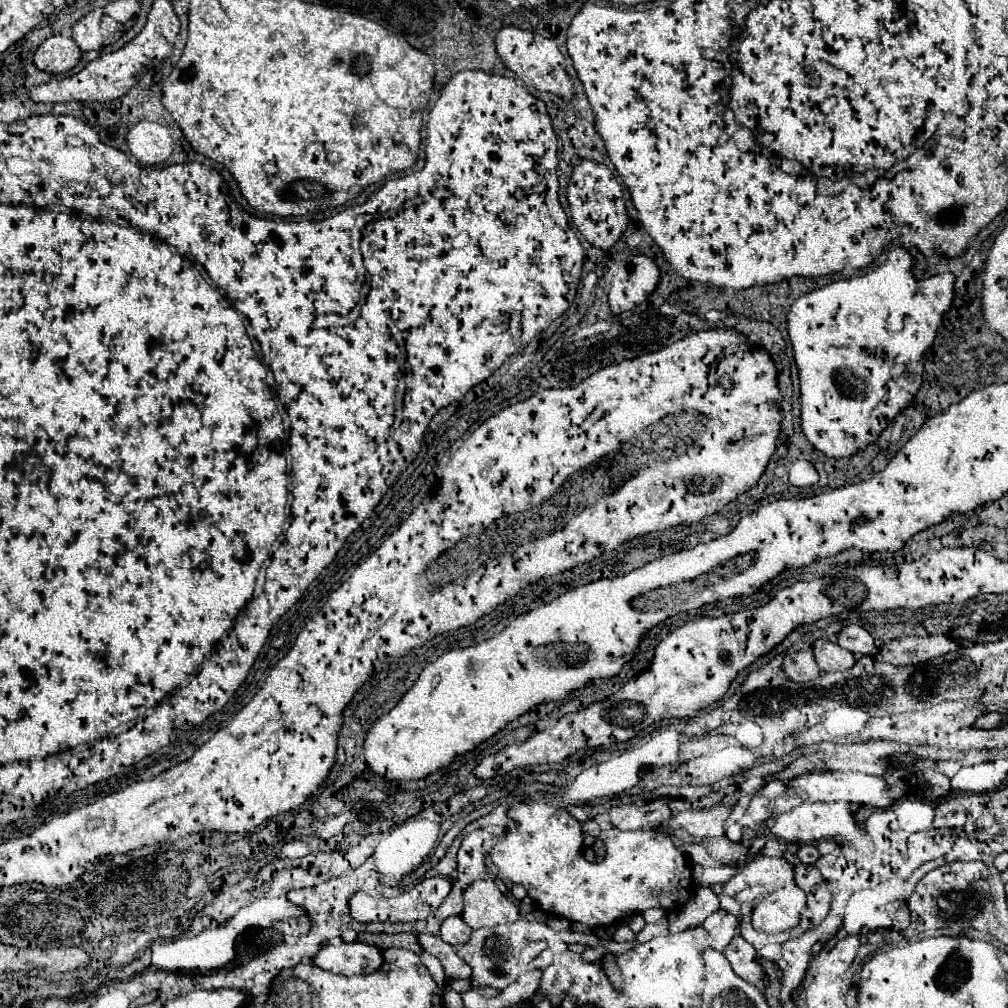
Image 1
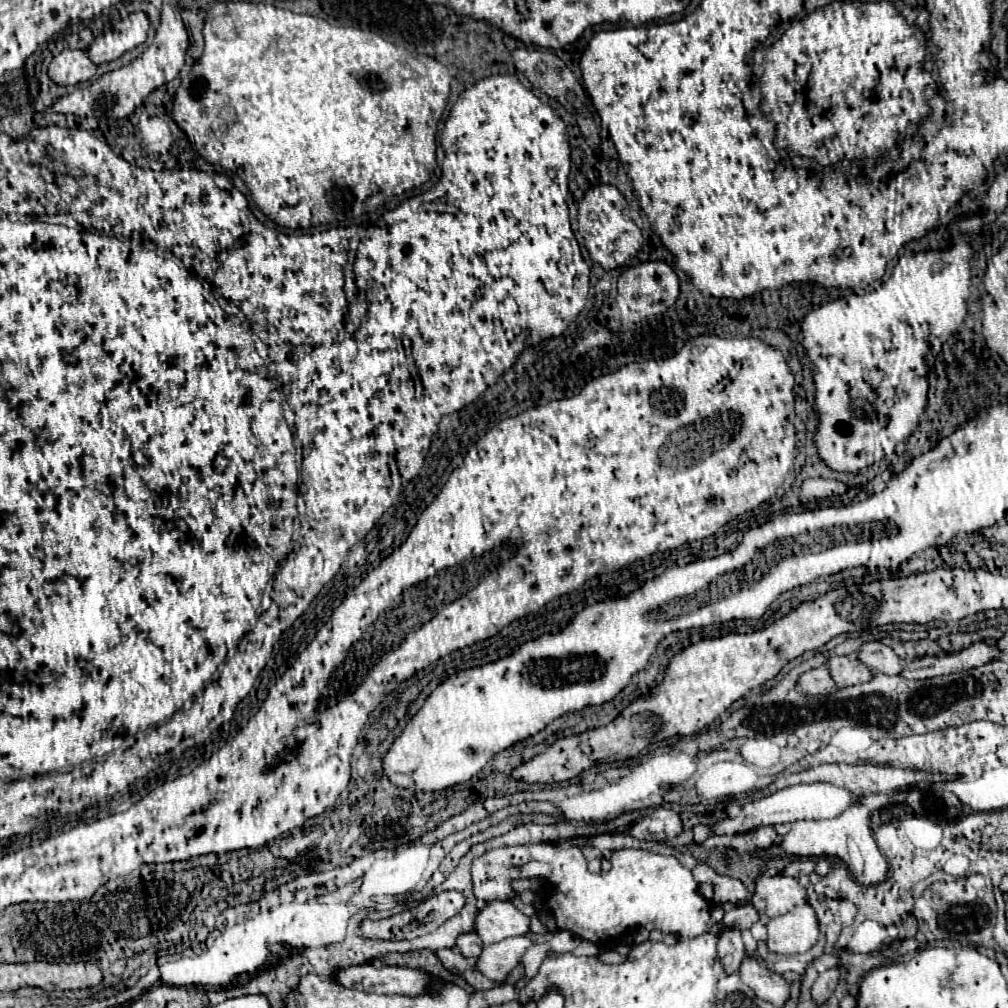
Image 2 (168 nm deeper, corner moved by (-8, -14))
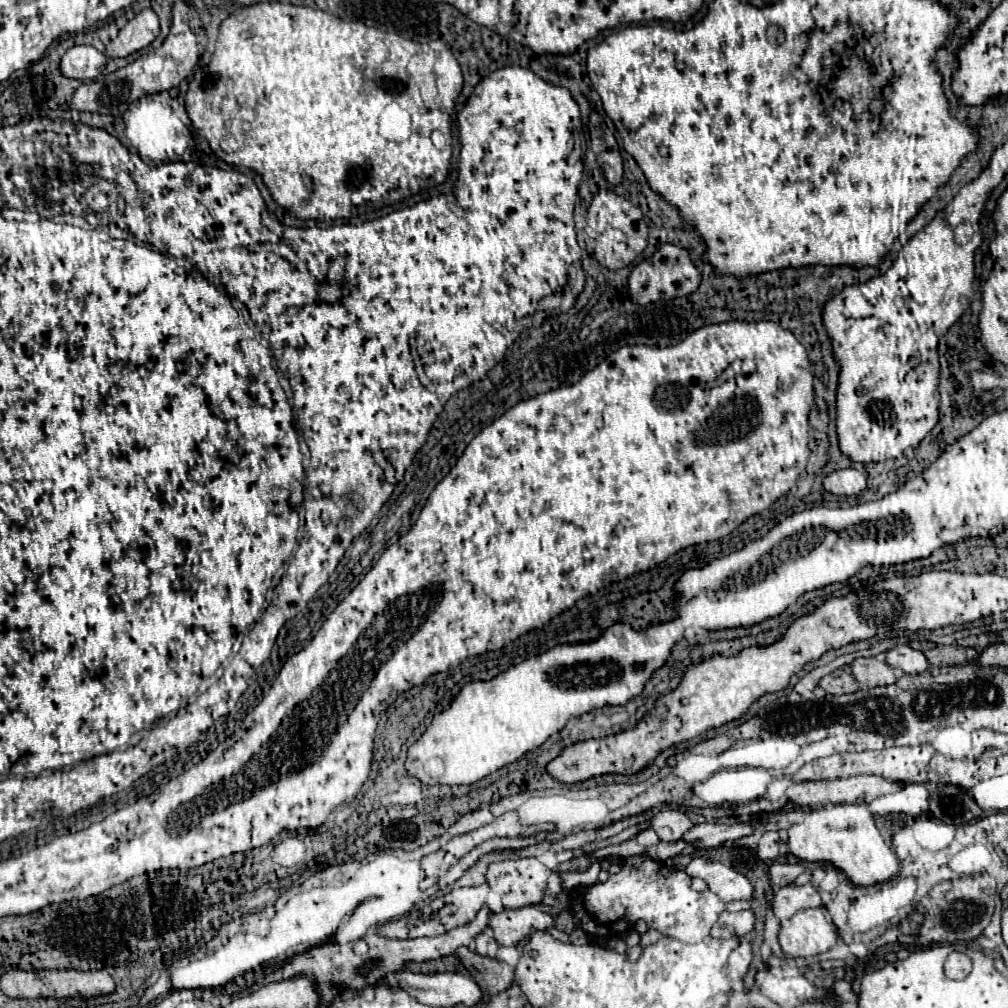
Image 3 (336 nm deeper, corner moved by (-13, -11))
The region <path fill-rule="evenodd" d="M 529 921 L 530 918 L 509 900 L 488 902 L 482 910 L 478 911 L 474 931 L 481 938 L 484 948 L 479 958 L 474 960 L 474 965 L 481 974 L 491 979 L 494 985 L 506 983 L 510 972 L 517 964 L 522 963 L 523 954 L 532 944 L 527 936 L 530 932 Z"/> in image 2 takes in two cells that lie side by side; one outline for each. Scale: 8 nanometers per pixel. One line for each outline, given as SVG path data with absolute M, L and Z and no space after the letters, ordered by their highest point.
M509 900L488 902L478 911L474 931L487 947L505 938L527 935L530 932L529 921L530 918Z
M527 935L505 938L501 942L490 944L474 960L475 968L491 979L494 985L506 983L510 972L517 964L522 963L523 954L531 944L532 941Z

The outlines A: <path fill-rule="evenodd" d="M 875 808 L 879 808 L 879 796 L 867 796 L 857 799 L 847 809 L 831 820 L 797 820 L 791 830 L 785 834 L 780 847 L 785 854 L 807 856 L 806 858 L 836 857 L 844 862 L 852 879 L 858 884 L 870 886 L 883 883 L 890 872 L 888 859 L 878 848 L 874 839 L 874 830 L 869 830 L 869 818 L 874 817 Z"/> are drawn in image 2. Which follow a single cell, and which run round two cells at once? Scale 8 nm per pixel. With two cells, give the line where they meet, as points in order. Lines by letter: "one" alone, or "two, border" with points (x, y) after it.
A: one

